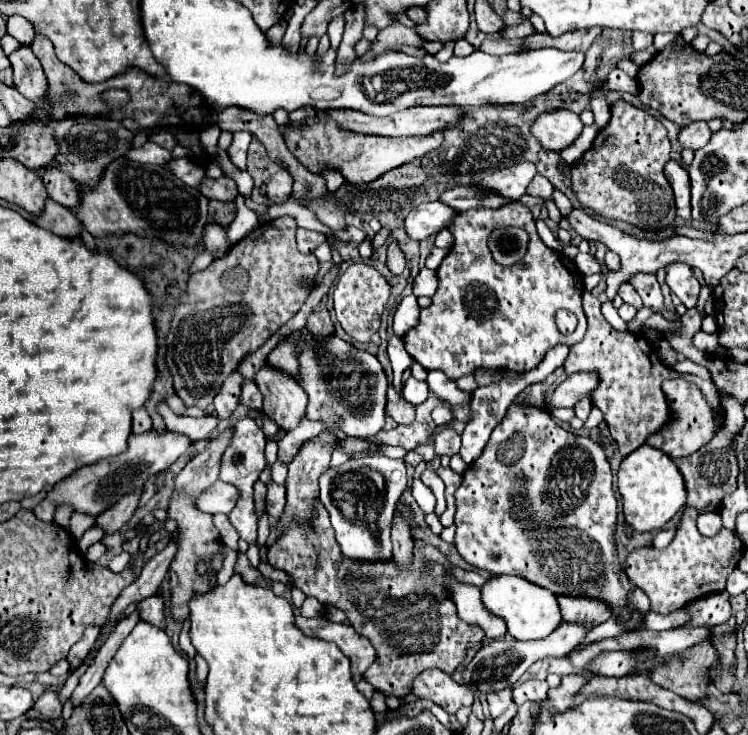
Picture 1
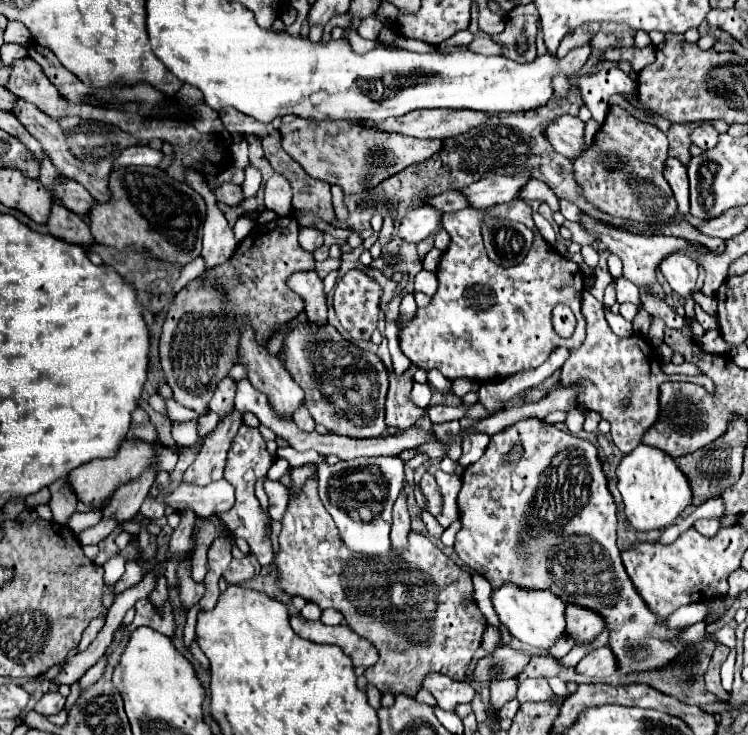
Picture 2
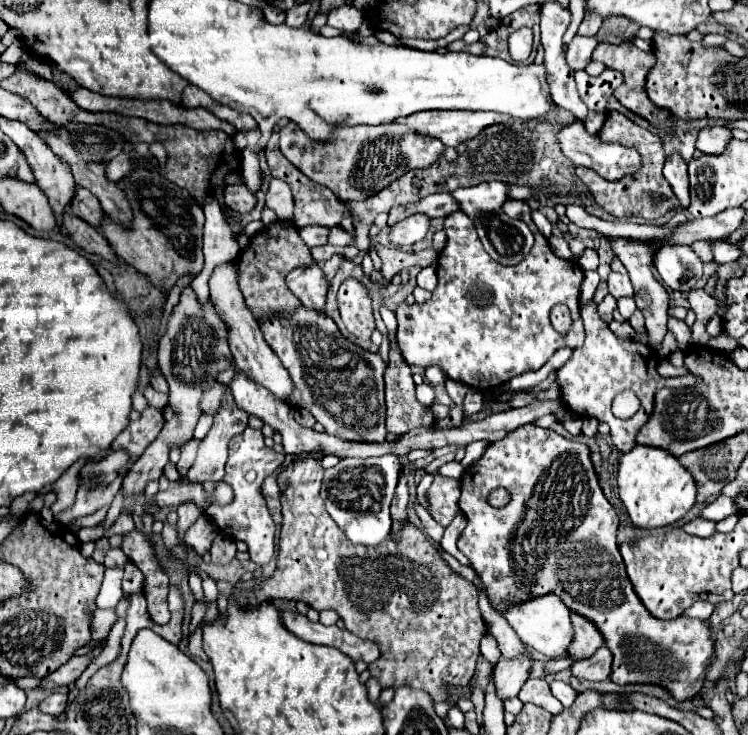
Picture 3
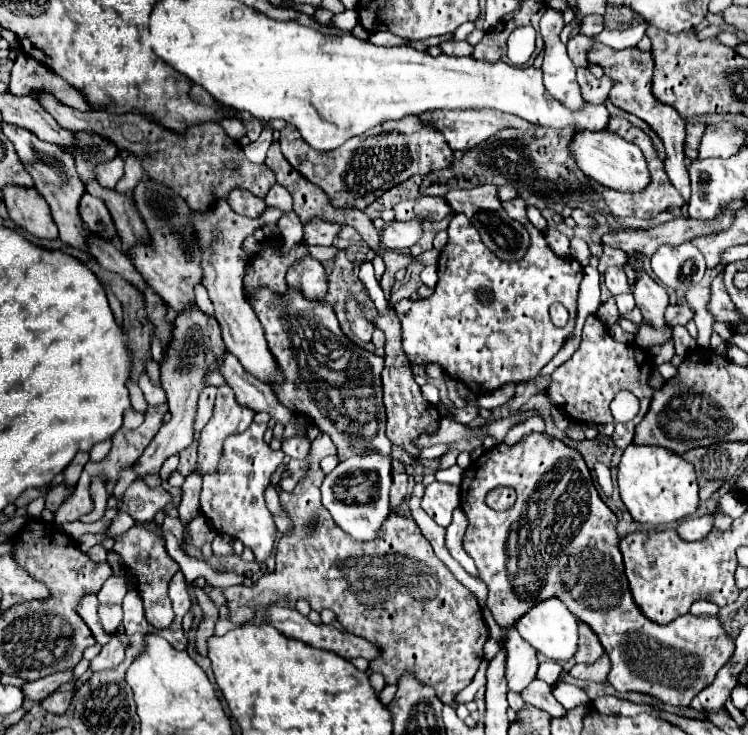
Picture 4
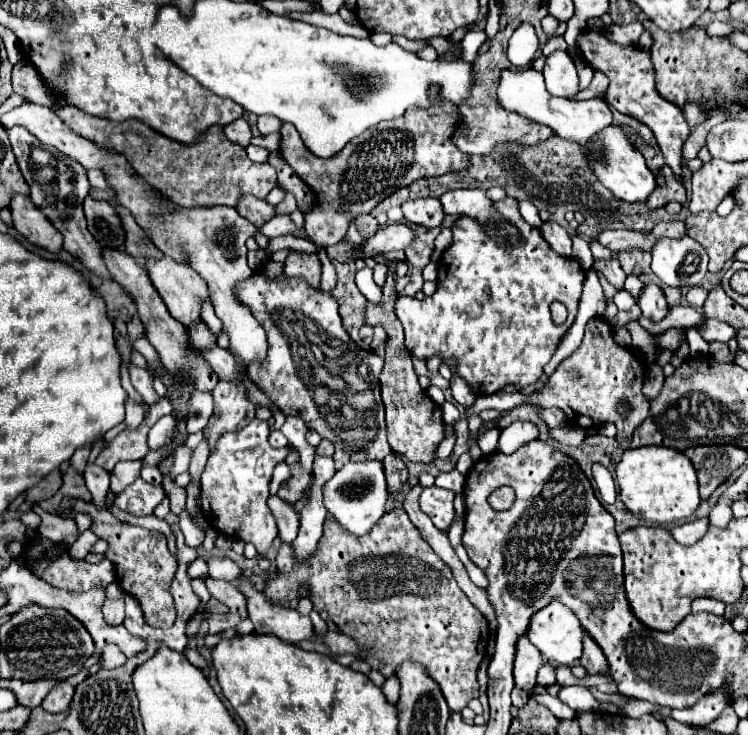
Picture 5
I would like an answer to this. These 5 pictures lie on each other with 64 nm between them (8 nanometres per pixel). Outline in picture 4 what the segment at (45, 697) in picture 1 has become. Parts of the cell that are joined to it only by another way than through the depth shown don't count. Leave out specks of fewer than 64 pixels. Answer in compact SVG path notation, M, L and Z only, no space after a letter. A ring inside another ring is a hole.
M56 690L48 698L44 698L40 704L44 710L52 714L64 714L70 706L70 700L72 700L72 690Z

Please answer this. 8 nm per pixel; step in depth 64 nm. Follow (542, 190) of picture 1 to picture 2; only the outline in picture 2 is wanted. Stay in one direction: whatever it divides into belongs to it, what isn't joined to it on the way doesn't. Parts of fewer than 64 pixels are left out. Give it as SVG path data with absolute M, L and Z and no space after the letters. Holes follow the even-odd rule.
M530 180L530 182L522 188L520 198L540 200L540 202L546 202L552 210L558 210L558 198L556 198L556 194L554 194L542 180Z

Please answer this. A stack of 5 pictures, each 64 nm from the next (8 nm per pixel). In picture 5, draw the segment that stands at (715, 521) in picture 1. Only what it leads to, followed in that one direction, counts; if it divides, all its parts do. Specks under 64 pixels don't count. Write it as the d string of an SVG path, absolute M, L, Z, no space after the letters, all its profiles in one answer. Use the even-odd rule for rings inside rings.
M696 518L696 520L690 520L690 522L684 522L676 528L672 528L672 536L680 542L680 544L696 544L708 530L710 526L710 520L708 518Z

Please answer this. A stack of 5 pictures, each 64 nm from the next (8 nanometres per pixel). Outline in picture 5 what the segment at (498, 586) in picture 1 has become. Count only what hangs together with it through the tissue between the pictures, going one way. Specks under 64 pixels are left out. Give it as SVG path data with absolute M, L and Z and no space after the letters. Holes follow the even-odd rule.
M552 602L530 618L526 638L548 662L570 666L580 658L584 628L560 602Z

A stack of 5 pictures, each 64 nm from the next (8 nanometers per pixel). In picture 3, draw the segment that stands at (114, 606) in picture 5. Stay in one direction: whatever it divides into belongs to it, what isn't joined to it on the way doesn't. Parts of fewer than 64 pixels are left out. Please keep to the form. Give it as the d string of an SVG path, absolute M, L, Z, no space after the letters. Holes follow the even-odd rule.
M96 610L92 616L92 640L88 644L102 640L110 632L114 622L116 622L114 610Z

